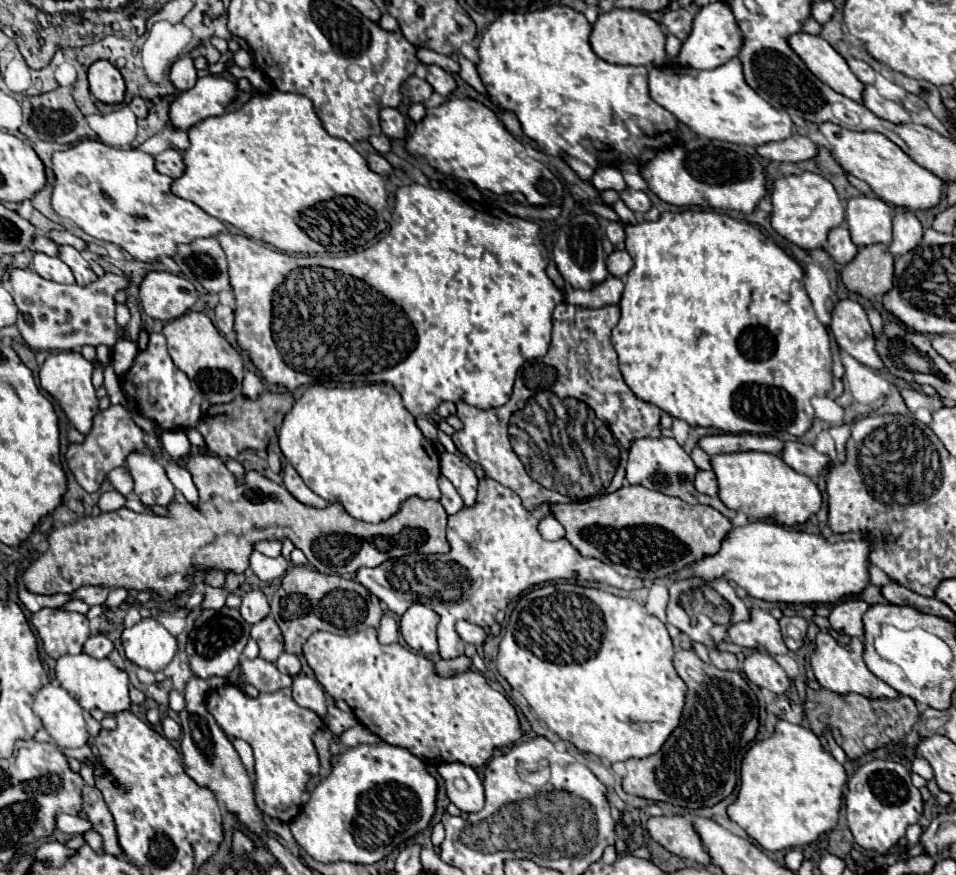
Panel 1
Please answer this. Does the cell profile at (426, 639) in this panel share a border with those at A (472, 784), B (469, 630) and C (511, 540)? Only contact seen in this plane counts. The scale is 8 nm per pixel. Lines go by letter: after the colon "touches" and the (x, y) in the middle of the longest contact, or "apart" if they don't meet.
A: apart
B: apart
C: touches (436, 624)

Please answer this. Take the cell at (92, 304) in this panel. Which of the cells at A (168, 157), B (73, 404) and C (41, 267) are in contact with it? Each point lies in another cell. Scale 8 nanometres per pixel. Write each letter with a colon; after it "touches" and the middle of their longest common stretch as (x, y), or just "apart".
A: apart
B: touches (65, 350)
C: touches (50, 279)

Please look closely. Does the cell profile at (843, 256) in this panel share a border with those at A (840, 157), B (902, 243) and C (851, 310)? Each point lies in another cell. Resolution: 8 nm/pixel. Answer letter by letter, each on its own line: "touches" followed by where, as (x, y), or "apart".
A: apart
B: apart
C: apart

